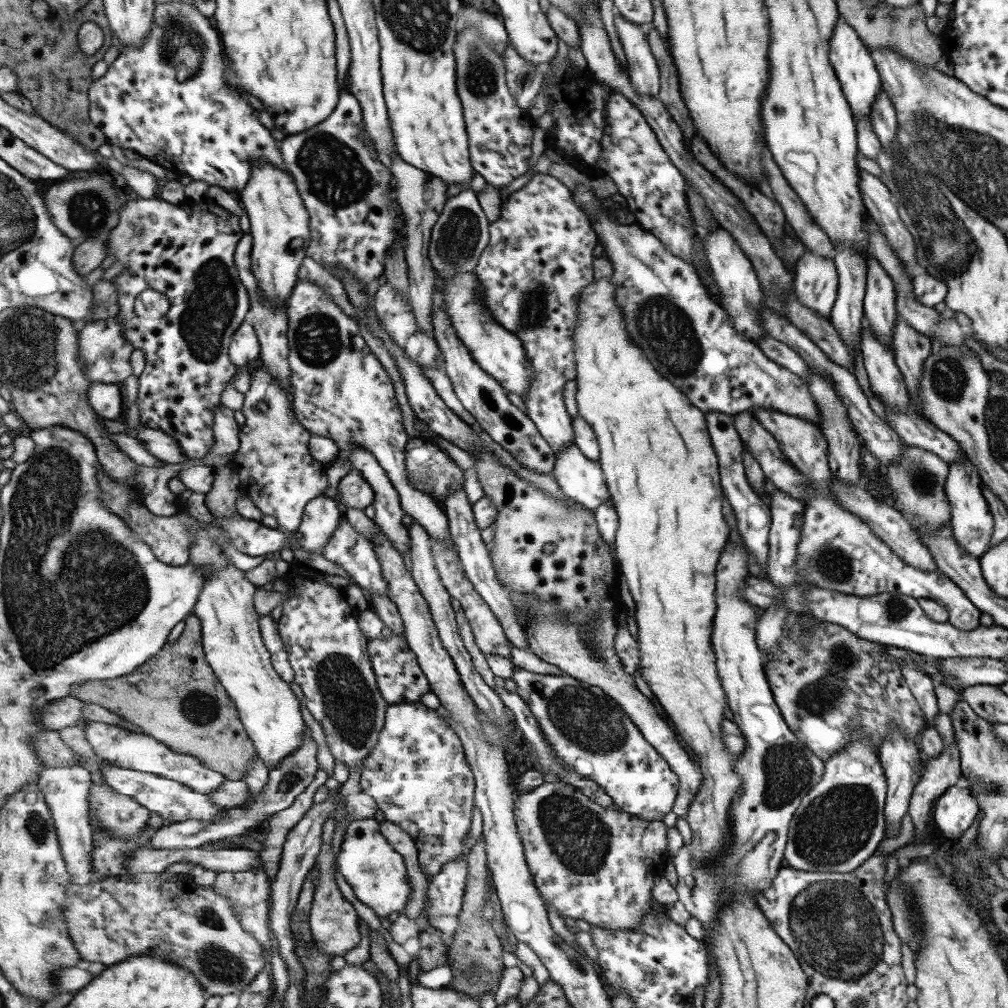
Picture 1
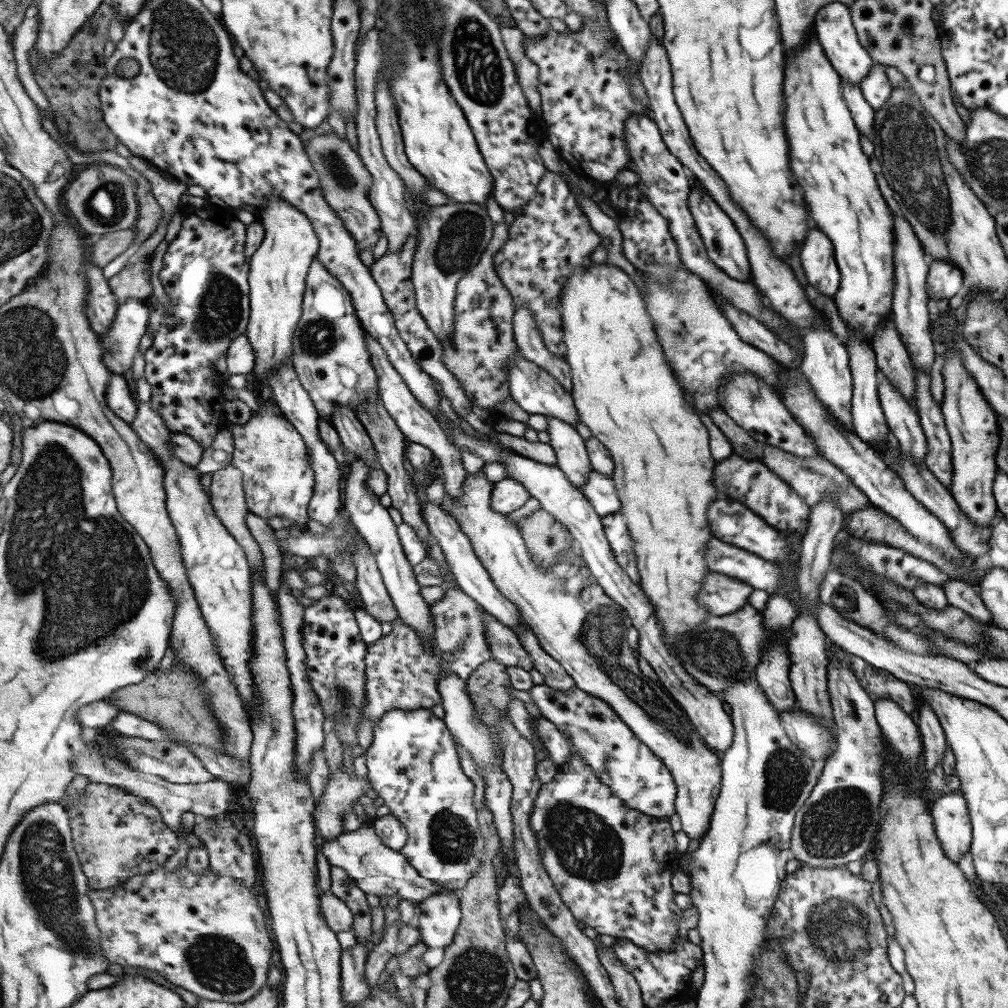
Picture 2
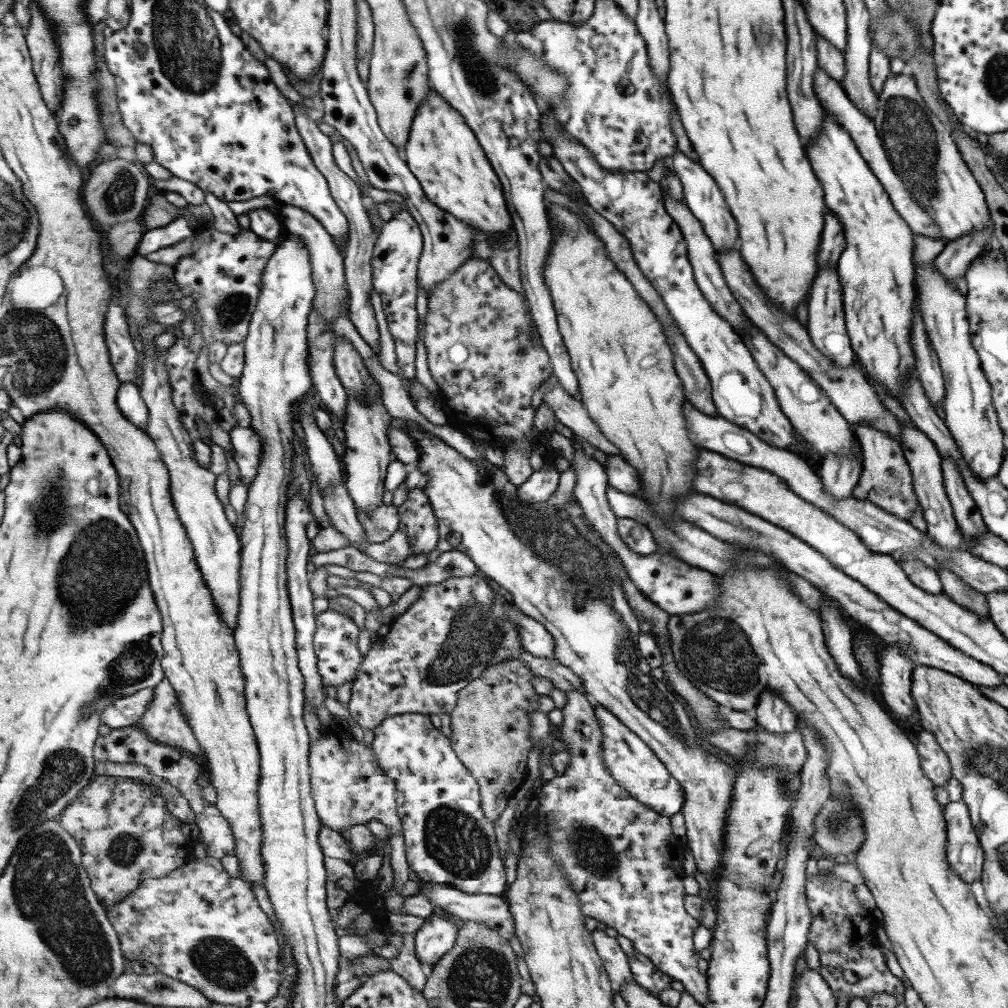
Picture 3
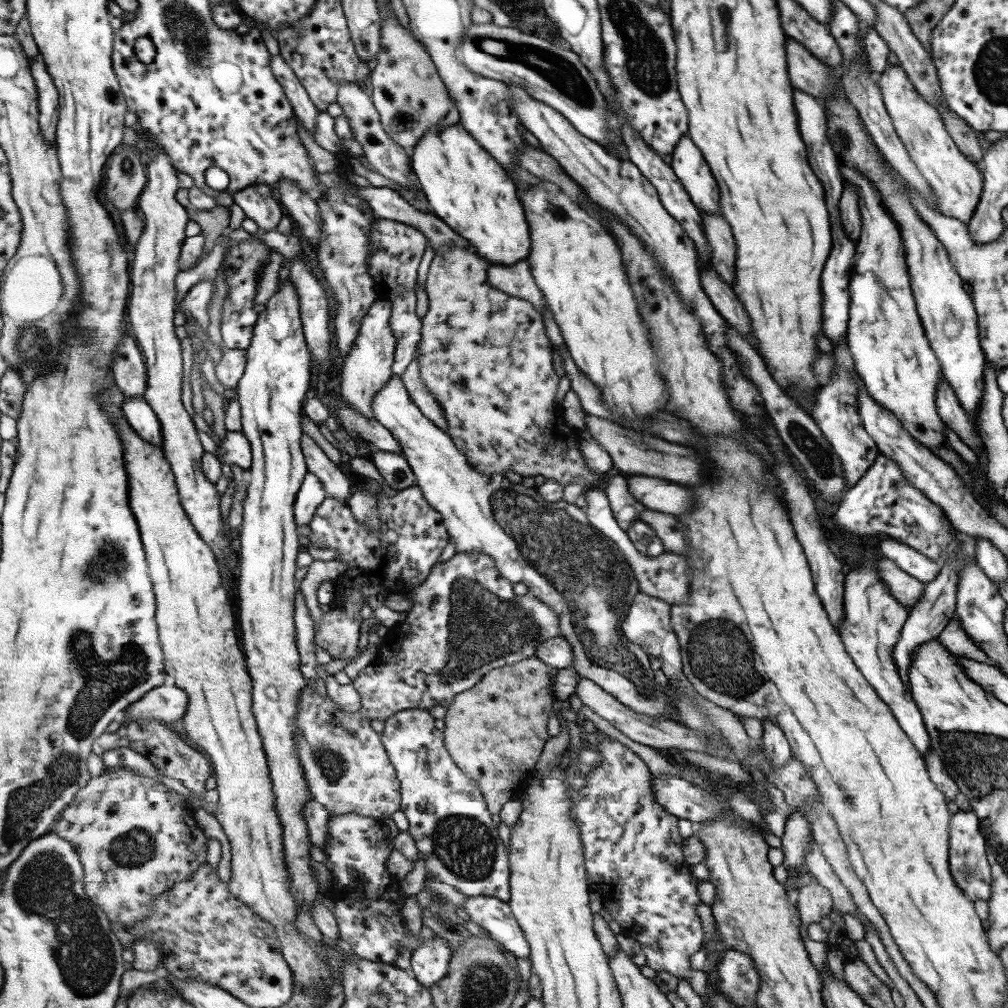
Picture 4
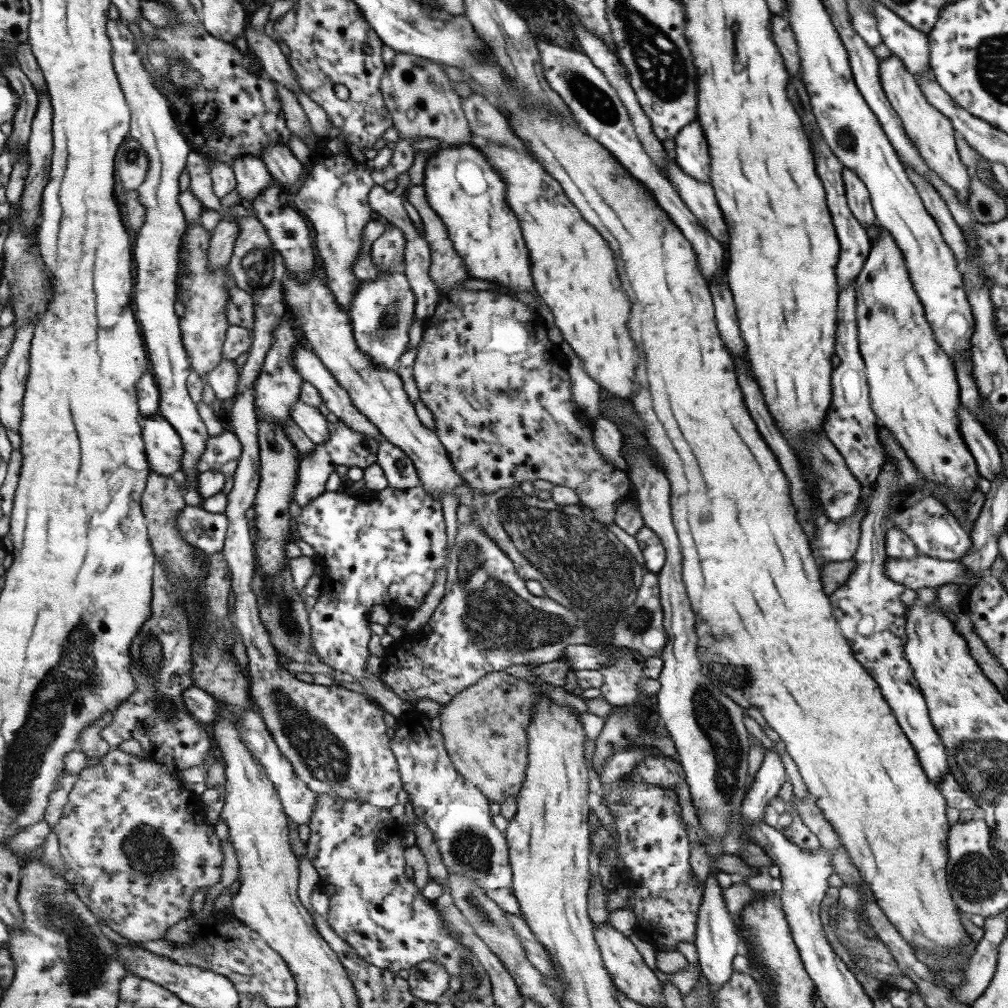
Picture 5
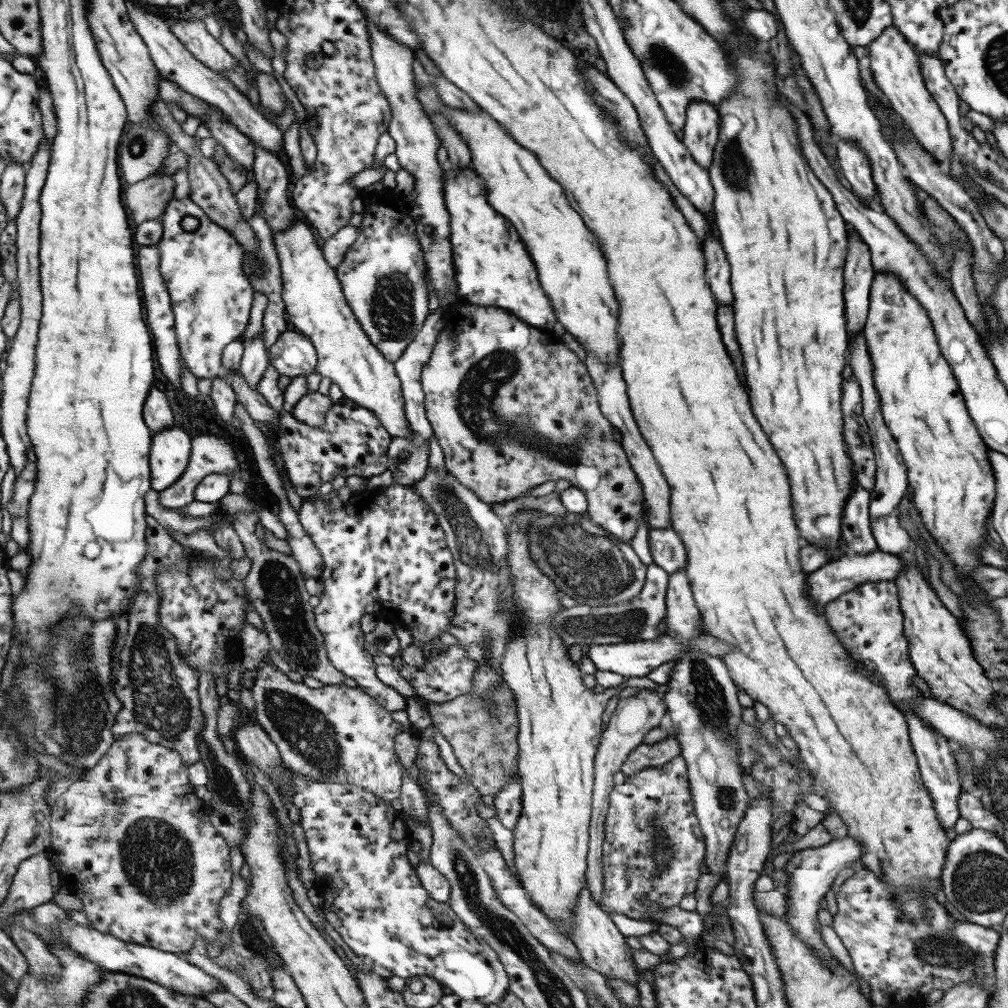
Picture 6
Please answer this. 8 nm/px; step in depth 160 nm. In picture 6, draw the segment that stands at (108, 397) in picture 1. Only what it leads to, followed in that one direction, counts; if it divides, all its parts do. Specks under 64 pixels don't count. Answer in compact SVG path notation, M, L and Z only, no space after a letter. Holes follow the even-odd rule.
M175 425L154 432L151 450L152 489L159 493L179 482L190 465L193 438Z

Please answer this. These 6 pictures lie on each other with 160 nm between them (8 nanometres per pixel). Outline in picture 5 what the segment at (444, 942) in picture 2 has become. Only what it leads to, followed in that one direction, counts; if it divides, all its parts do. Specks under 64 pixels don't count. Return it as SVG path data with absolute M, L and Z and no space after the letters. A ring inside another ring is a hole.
M424 960L408 971L406 982L408 990L423 1002L436 1002L447 990L449 976L437 966L435 961Z

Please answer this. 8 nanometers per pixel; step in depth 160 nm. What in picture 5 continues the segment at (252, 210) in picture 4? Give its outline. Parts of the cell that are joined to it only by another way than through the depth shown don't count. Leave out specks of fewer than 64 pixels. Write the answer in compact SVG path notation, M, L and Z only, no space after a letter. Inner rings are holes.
M244 154L233 164L236 172L237 190L243 200L252 204L256 198L268 187L274 184L274 176L269 172L263 158Z

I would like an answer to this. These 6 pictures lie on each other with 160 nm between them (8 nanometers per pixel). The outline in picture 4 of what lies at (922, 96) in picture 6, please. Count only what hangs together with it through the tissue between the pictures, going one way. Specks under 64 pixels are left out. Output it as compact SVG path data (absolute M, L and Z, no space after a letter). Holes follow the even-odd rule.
M896 63L879 73L876 84L884 109L897 138L902 141L909 160L936 196L938 212L946 218L967 224L980 199L982 174L974 162L965 158L947 134L939 112L911 86L903 69Z

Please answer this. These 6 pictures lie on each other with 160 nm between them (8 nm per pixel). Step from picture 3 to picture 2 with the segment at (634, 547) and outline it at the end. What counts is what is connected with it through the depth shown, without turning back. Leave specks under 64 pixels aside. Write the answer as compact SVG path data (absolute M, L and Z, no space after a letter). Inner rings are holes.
M619 512L606 514L600 517L605 540L609 543L609 548L613 552L613 559L623 569L631 582L639 582L637 565L632 552L632 540L630 539L625 519Z

